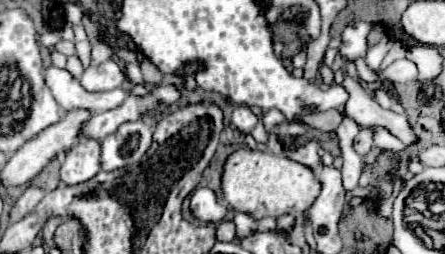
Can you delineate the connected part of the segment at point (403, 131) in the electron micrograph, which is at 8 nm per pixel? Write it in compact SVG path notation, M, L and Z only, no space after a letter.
M346 77L344 83L342 83L348 93L350 93L350 99L346 103L346 115L350 119L354 119L360 127L372 127L372 125L382 125L386 127L392 135L396 135L402 143L410 145L414 143L414 135L410 131L410 125L406 123L406 115L398 115L394 111L388 111L388 109L382 109L374 99L372 95L360 85L356 83L354 79Z

